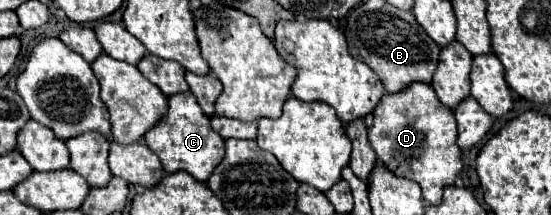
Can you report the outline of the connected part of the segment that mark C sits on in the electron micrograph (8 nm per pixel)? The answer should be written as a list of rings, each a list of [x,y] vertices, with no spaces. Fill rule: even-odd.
[[[190,91],[168,95],[168,109],[164,117],[146,131],[144,143],[152,153],[158,155],[166,173],[186,171],[198,181],[206,181],[214,167],[224,157],[224,139],[210,127],[210,117],[198,107],[198,101]]]

